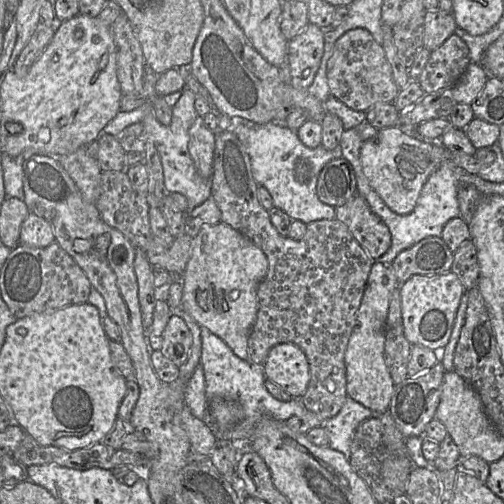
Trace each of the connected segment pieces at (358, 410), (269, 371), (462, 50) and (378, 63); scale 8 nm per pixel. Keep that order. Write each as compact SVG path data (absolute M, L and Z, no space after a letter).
M347 395L345 403L339 413L326 419L322 425L327 432L328 447L342 452L350 459L350 450L356 428L374 412Z
M294 343L272 347L263 364L266 378L273 381L292 398L301 399L310 380L310 367L305 353Z
M455 33L431 52L417 82L425 94L452 88L471 63L467 44Z
M364 28L349 30L336 41L327 64L327 81L331 95L355 111L366 112L375 104L393 103L400 92L382 45Z

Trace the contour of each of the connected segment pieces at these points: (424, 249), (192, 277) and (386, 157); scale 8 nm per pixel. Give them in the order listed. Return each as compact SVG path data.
M427 237L403 250L392 262L400 283L416 274L440 274L451 270L454 254L441 237Z
M222 221L216 224L205 225L199 230L193 230L191 234L194 235L191 256L188 261L187 267L182 275L182 309L190 314L201 327L207 327L212 333L220 337L239 358L250 361L250 356L248 353L248 339L252 327L256 321L258 312L257 290L258 285L265 278L268 272L268 259L263 251L259 247L257 247L248 237Z
M389 127L378 130L377 134L365 141L360 150L360 160L363 173L369 181L370 186L380 196L388 208L396 214L406 215L411 213L417 203L419 195L426 181L442 164L454 163L471 175L477 175L482 168L488 165L483 164L474 155L464 153L453 153L437 141L425 141L418 135L404 133L399 127Z

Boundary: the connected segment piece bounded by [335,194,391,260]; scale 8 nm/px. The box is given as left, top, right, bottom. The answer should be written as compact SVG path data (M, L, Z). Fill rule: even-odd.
M356 194L342 206L335 208L336 219L344 223L352 236L366 251L371 259L376 260L383 256L391 246L391 234L385 223L371 210L366 200Z

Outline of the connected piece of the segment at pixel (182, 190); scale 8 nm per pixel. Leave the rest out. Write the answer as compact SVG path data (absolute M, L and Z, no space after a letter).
M185 87L178 102L172 107L172 121L167 126L158 121L152 103L147 102L135 110L129 112L120 111L103 129L104 133L119 137L126 127L141 123L143 125L142 139L152 141L159 152L166 191L184 195L188 202L187 211L192 211L198 205L203 204L210 198L212 193L212 177L205 178L197 172L188 150L189 130L198 117L194 106L196 97L197 95L193 91Z

